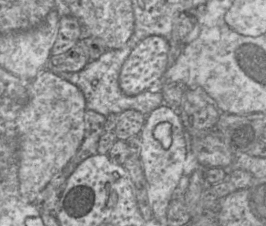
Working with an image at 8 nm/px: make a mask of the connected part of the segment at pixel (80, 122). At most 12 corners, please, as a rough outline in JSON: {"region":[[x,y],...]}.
{"region":[[49,69],[17,117],[21,199],[84,138],[82,91]]}

